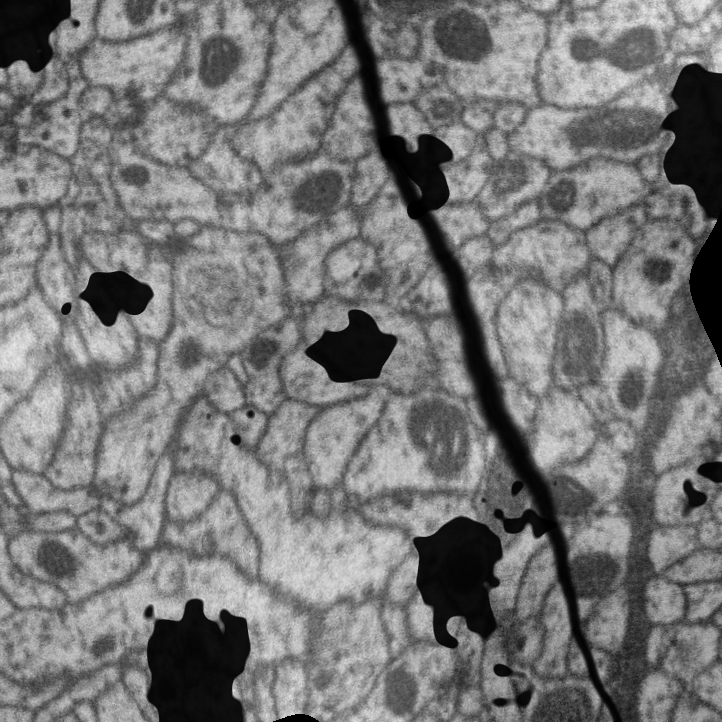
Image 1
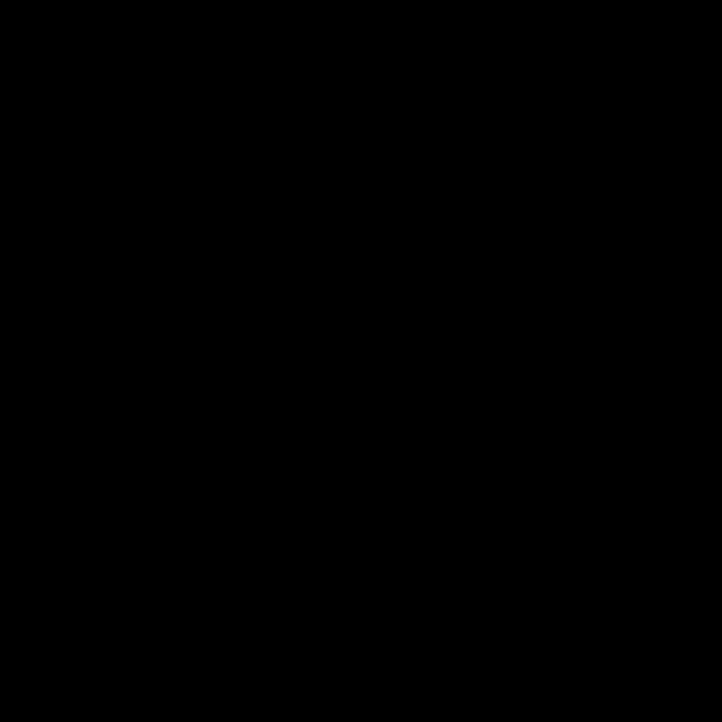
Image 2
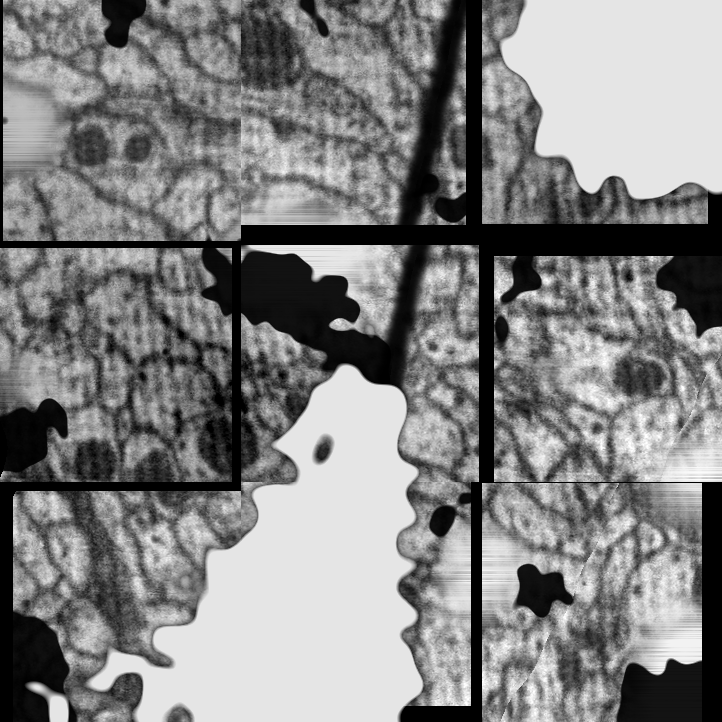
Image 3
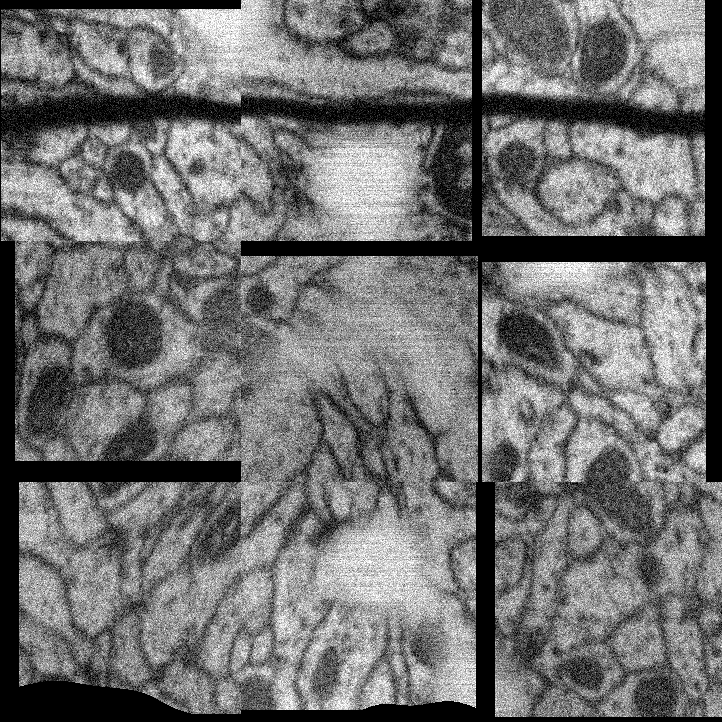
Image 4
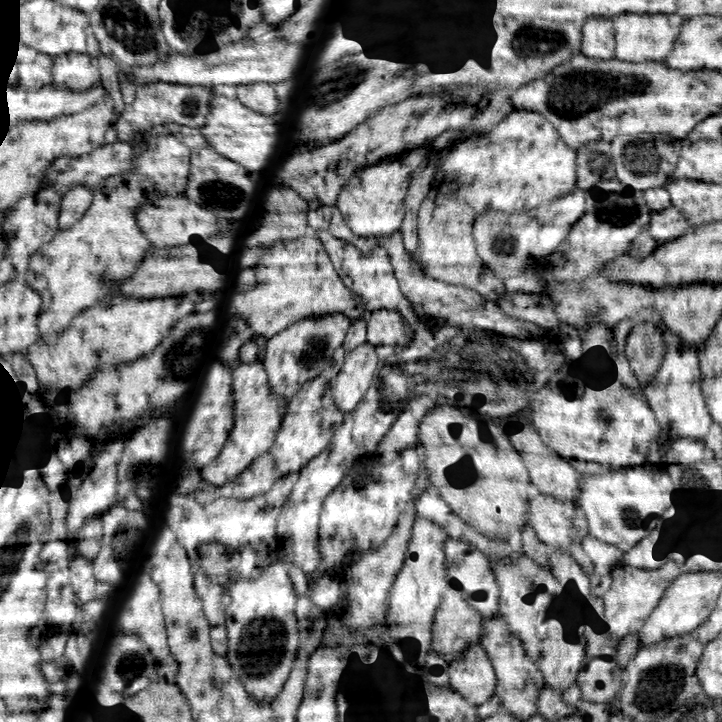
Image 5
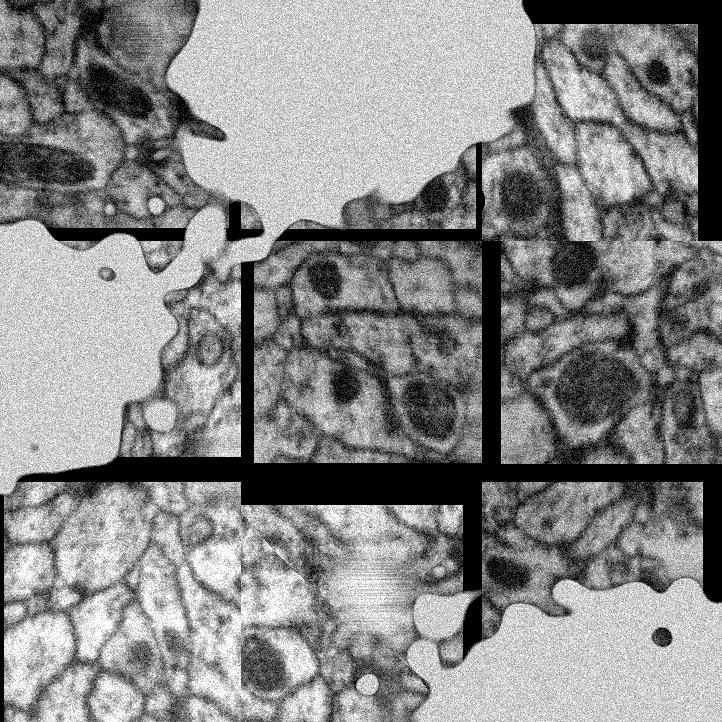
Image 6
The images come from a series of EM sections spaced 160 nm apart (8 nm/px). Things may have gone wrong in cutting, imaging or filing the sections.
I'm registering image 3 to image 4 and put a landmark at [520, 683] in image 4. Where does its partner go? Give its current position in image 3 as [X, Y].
[591, 695]

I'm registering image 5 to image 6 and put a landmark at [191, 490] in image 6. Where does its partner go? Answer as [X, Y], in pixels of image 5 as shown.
[398, 433]

